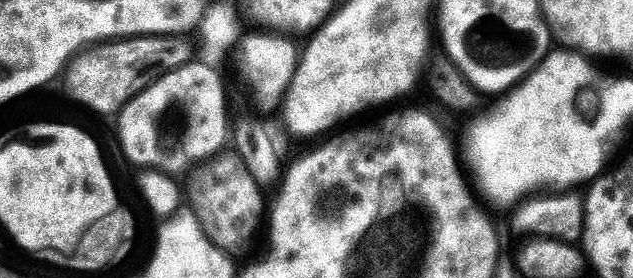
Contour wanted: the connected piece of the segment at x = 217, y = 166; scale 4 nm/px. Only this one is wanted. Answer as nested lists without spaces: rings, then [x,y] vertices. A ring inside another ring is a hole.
[[[226,150],[221,155],[213,157],[210,167],[211,170],[205,166],[196,173],[198,176],[193,180],[193,189],[188,189],[187,196],[190,201],[193,199],[192,207],[219,247],[230,254],[238,254],[237,252],[248,246],[250,236],[257,232],[257,223],[260,220],[262,223],[263,215],[266,213],[263,188],[251,176],[243,158],[233,150]]]

